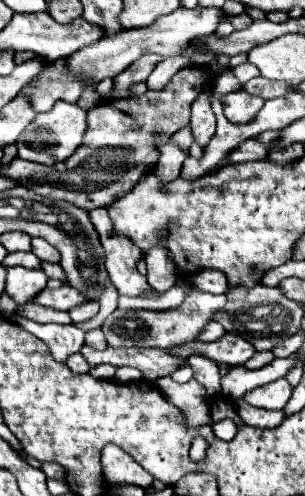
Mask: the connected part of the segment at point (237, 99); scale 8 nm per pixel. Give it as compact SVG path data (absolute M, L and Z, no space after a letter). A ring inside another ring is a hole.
M245 90L225 94L221 102L223 102L223 114L233 124L247 124L249 120L253 120L257 116L257 112L261 110L261 104L263 104L261 98L251 96Z

